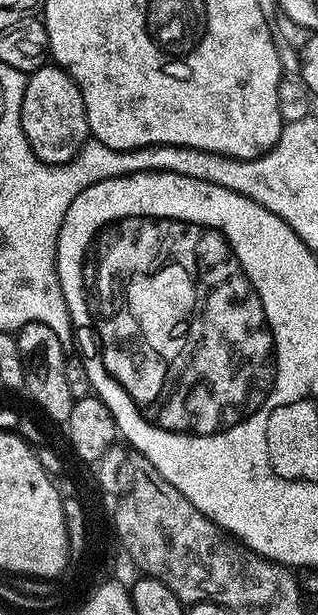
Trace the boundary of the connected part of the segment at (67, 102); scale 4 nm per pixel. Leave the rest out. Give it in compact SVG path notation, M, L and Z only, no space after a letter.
M48 63L27 77L27 86L21 99L21 127L29 139L31 150L35 152L37 159L41 159L45 163L64 165L78 155L79 149L89 140L87 112L85 103L81 99L81 91L67 70L59 68L54 63Z

